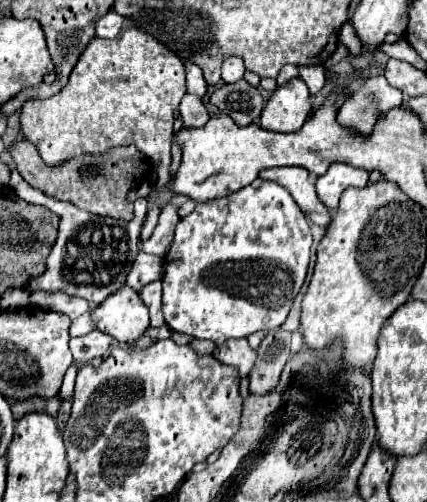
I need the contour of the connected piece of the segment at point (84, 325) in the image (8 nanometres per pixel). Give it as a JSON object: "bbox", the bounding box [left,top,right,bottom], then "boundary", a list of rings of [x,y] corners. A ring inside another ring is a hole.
{"bbox":[71,316,95,336],"boundary":[[[79,316],[79,318],[73,318],[71,320],[71,336],[79,336],[81,332],[91,332],[95,330],[95,326],[91,324],[91,318],[89,316]]]}

